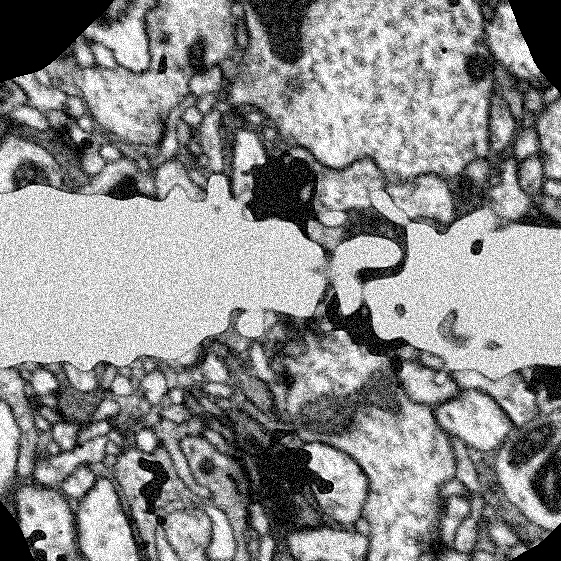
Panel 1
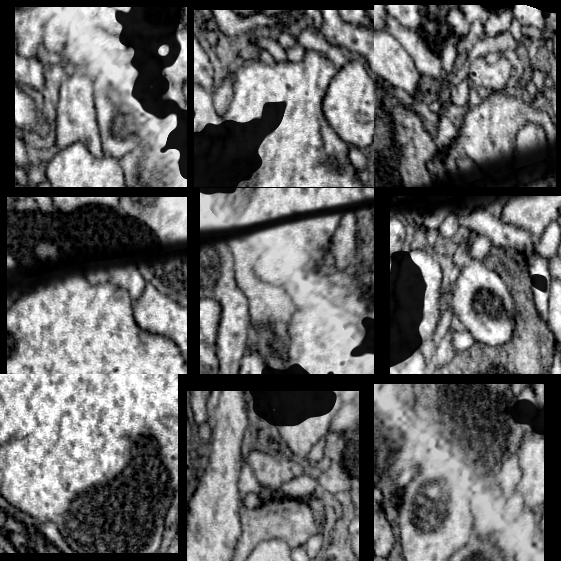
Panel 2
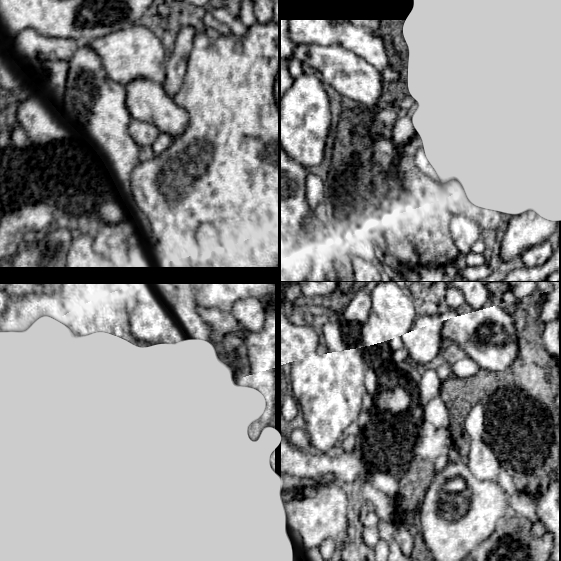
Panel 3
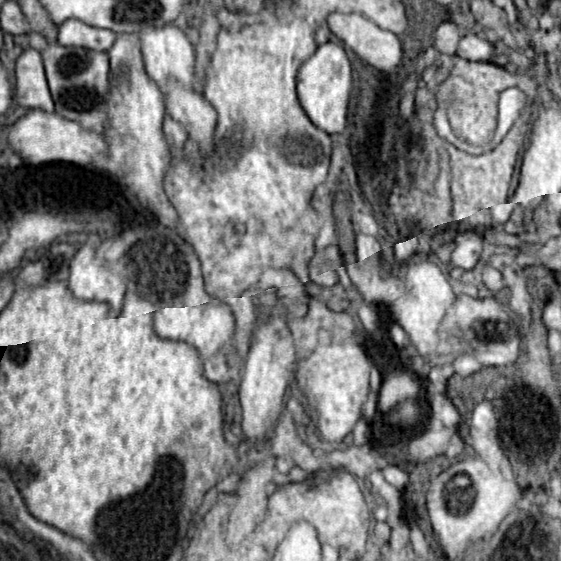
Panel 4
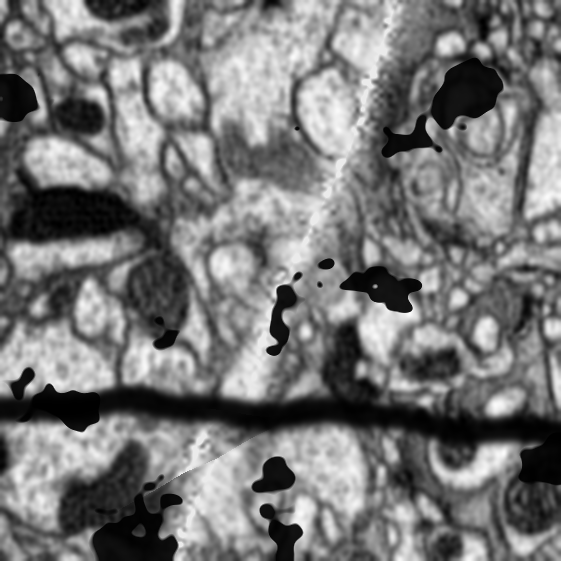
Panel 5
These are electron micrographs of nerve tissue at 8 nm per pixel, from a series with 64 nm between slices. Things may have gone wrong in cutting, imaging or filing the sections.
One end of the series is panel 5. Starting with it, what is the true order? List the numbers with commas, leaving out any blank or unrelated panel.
5, 1, 4, 3, 2

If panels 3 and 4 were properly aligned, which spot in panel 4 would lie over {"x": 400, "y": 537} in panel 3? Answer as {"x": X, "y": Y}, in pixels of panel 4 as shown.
{"x": 412, "y": 530}

